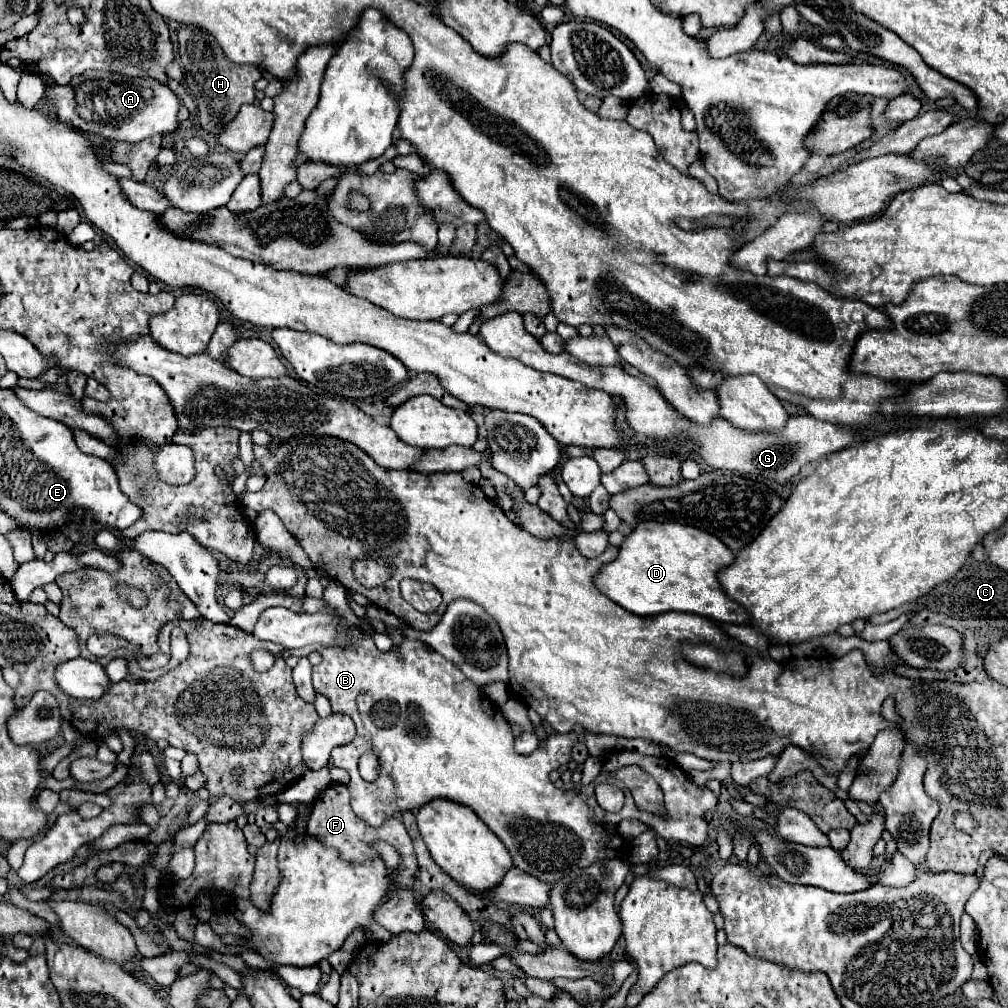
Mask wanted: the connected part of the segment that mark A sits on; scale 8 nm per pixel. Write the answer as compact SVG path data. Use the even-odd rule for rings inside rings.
M89 71L73 77L67 85L45 85L45 107L55 113L57 119L73 123L83 133L93 133L105 139L137 143L157 133L167 135L177 129L177 95L157 83L155 79L131 79L121 77L115 71Z

